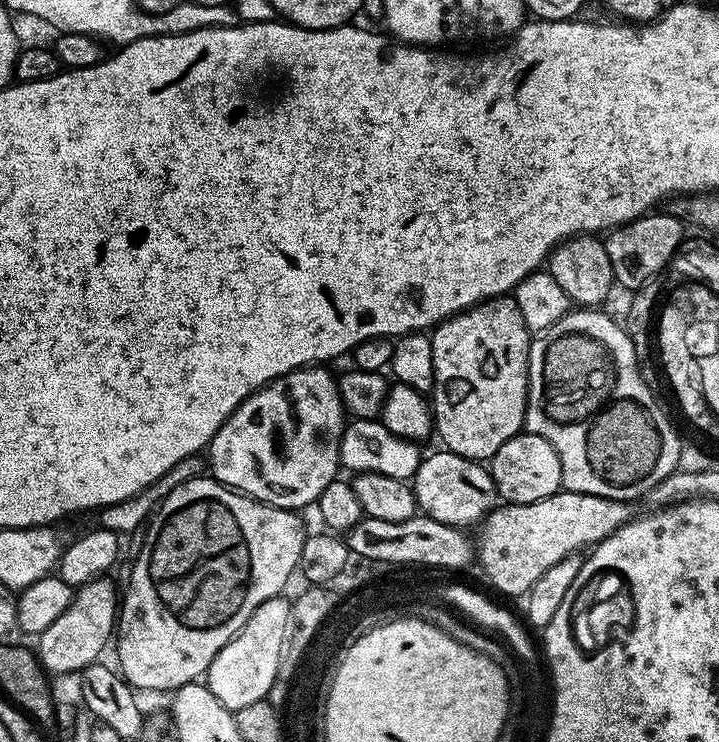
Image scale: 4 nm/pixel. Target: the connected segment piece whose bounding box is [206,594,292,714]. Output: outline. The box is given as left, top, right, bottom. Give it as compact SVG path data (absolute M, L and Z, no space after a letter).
M281 594L266 598L266 602L262 602L262 606L258 606L258 610L254 610L254 614L250 614L250 618L246 618L244 625L233 634L232 640L226 642L222 650L218 650L214 662L210 662L206 673L208 689L214 694L214 698L218 698L218 702L222 702L222 706L226 706L233 714L242 710L242 706L251 706L253 702L268 699L270 686L274 686L280 655L284 652L284 642L290 636L288 623L292 617L292 600L286 597L287 595Z

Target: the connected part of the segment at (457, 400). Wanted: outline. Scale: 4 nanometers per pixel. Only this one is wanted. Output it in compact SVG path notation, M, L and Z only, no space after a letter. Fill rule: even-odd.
M511 295L483 300L456 316L449 316L430 332L434 378L430 403L434 432L445 449L462 458L481 462L491 461L492 456L510 438L520 435L524 428L524 415L528 405L528 346L530 333L522 322L522 310L518 310Z

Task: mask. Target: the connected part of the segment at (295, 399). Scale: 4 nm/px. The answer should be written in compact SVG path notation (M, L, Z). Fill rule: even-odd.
M309 366L279 376L247 396L236 407L206 449L207 463L217 482L275 508L301 510L307 504L315 505L319 501L322 490L337 479L339 472L336 471L341 471L340 440L346 427L346 413L340 400L337 377L331 376L326 369L324 366Z

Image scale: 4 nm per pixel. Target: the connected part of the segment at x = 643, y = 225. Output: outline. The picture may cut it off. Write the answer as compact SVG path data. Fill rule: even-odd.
M656 210L637 220L631 220L621 228L613 228L607 233L604 245L606 254L610 254L610 266L617 285L627 290L635 290L643 284L655 281L656 275L664 267L673 263L674 257L681 251L680 243L684 240L686 225L677 216L664 210Z

